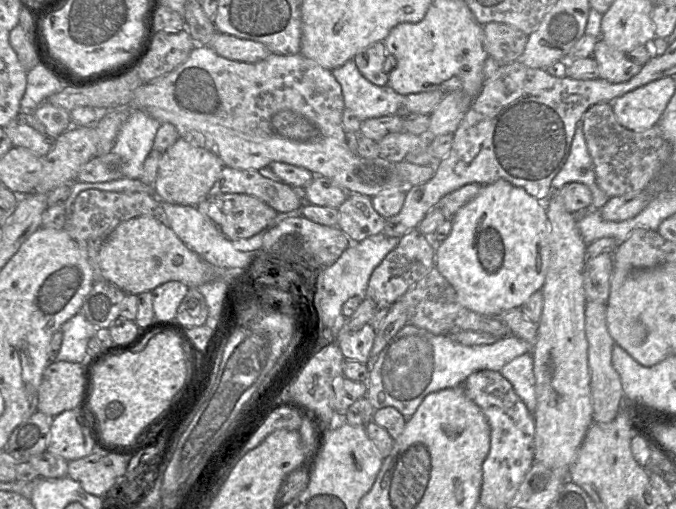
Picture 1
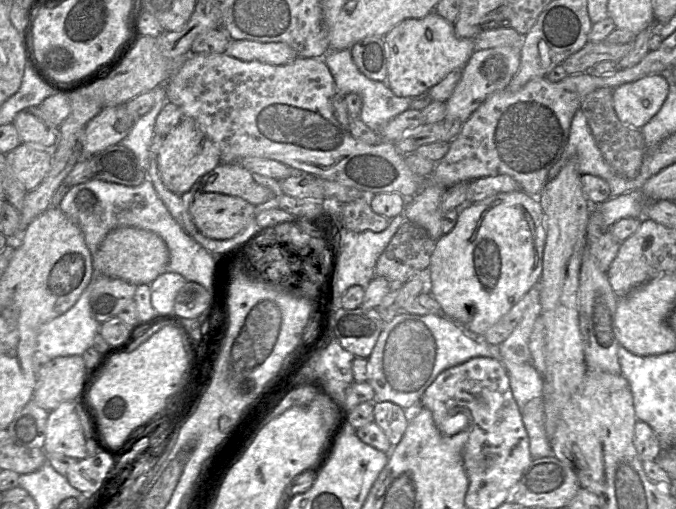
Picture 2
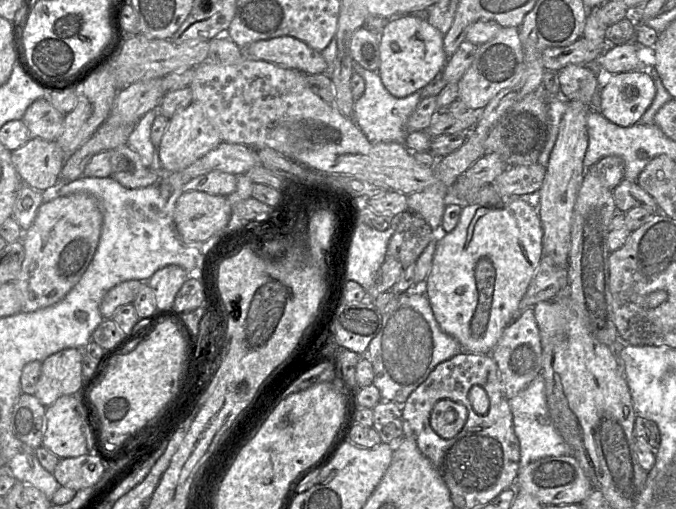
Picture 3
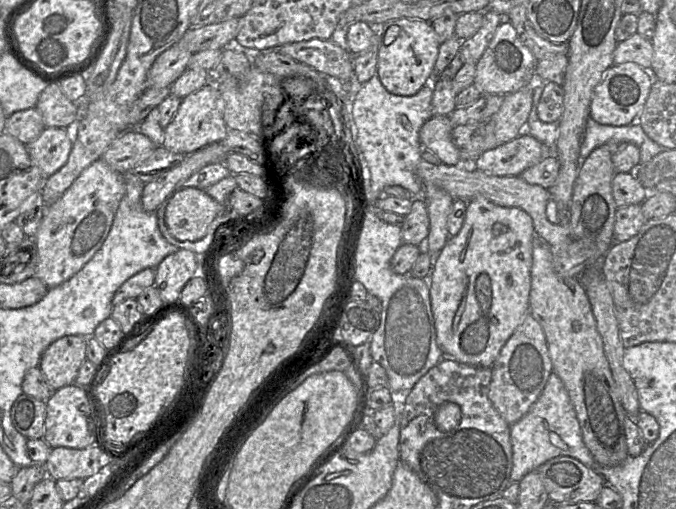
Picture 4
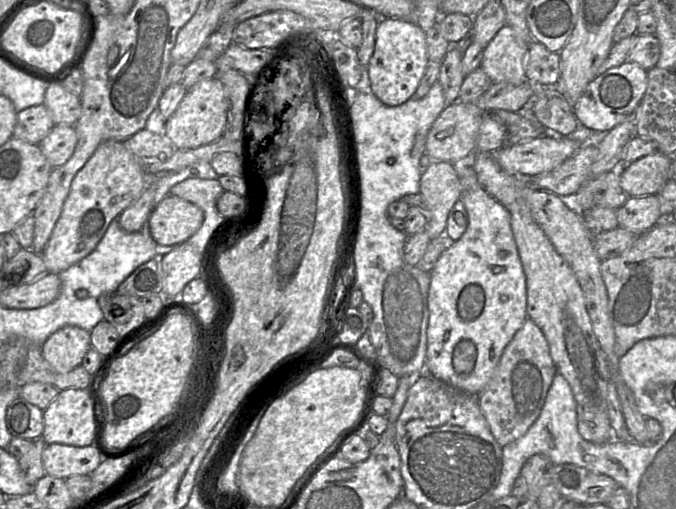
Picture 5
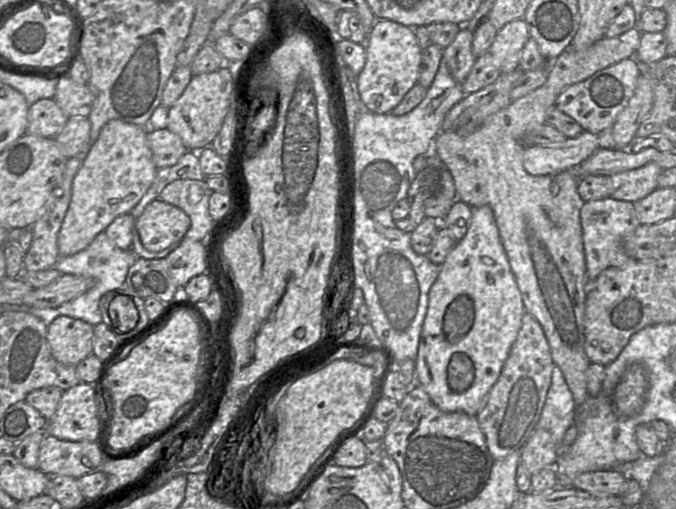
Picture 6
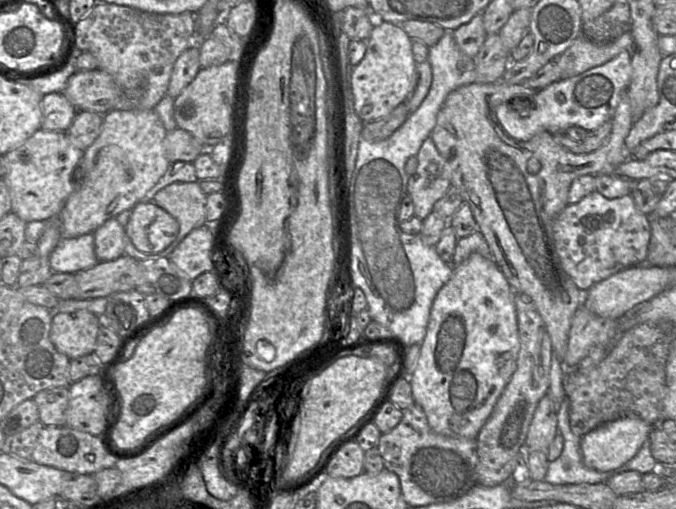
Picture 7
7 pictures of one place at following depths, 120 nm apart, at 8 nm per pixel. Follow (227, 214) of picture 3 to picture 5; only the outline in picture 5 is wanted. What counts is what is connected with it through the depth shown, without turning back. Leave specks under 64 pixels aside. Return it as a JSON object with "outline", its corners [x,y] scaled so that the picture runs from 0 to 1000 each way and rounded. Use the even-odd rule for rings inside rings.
{"outline":[[[250,379],[226,409],[217,434],[228,475],[254,483],[275,475],[297,446],[300,430],[299,411]]]}

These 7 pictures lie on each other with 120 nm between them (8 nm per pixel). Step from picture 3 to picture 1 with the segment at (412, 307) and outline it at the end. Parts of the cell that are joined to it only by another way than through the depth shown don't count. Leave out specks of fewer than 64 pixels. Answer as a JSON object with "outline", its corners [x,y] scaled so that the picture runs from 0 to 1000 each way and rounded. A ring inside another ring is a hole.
{"outline":[[[604,635],[589,650],[561,695],[546,733],[541,780],[555,806],[583,800],[604,825],[612,815],[627,782],[636,772],[652,764],[685,758],[688,747],[698,733],[710,727],[740,731],[746,717],[769,697],[786,694],[787,686],[787,676],[759,658],[737,664],[737,668],[728,676],[689,680],[673,670],[666,656],[645,658]]]}

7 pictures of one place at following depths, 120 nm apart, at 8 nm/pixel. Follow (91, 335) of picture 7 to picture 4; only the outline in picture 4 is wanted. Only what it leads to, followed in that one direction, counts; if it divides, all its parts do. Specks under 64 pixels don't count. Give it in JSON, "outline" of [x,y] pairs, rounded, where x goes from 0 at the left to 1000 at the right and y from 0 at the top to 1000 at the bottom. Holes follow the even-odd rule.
{"outline":[[[93,660],[64,692],[58,723],[77,768],[109,752],[117,723],[127,707],[127,662]]]}

